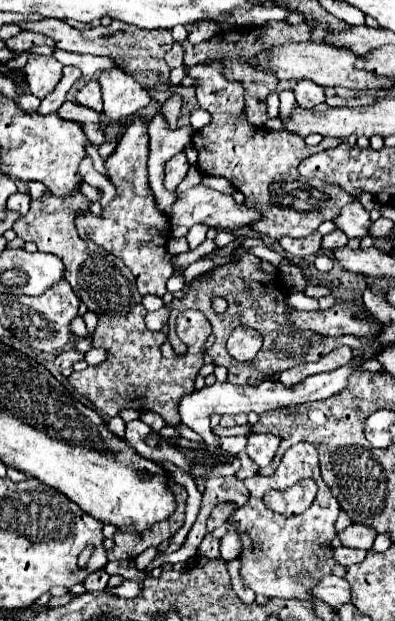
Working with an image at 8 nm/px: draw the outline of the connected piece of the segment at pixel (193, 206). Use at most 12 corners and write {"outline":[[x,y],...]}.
{"outline":[[203,184],[175,192],[171,222],[217,230],[249,226],[257,210]]}

